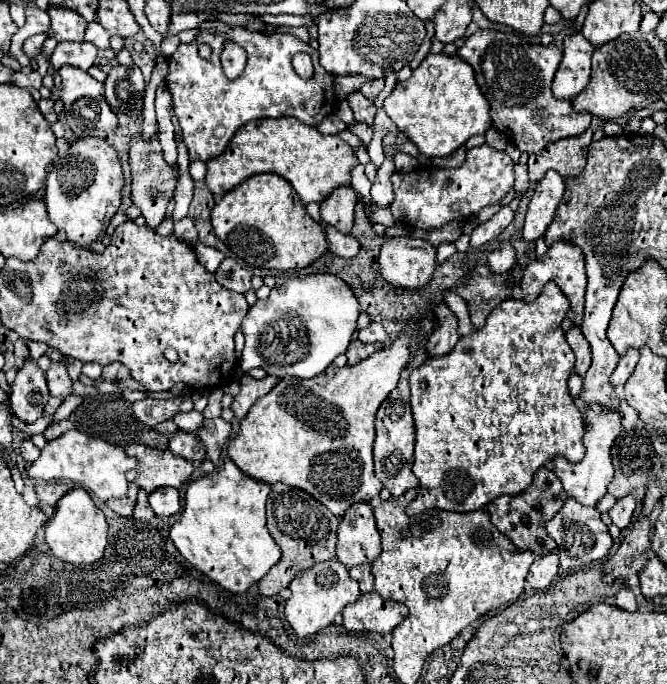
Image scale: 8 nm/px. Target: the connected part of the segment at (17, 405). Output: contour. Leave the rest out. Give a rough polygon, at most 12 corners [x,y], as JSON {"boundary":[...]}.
{"boundary":[[36,360],[10,384],[12,414],[26,424],[42,416],[50,394]]}

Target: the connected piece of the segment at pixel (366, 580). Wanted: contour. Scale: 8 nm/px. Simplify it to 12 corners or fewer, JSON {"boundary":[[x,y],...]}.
{"boundary":[[370,564],[348,570],[350,578],[360,584],[362,592],[374,590]]}

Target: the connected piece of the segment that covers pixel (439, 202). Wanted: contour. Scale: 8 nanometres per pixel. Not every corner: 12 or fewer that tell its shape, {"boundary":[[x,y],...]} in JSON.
{"boundary":[[492,146],[460,168],[394,172],[398,222],[424,230],[478,214],[514,186]]}

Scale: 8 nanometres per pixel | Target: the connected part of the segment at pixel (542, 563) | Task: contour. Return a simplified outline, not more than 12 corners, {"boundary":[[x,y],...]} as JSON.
{"boundary":[[550,552],[534,560],[528,584],[548,588],[558,572],[558,554]]}

